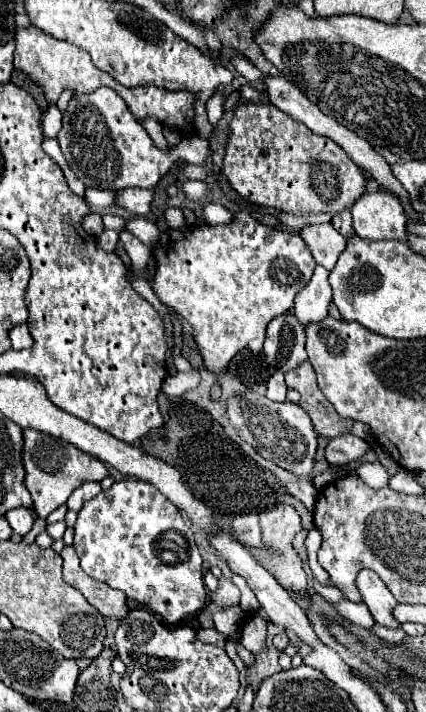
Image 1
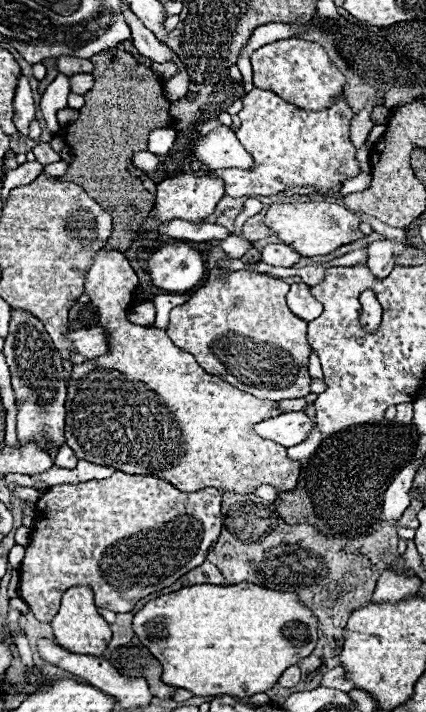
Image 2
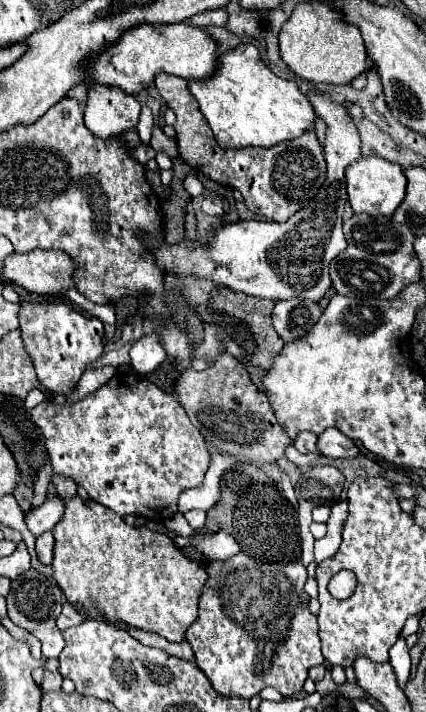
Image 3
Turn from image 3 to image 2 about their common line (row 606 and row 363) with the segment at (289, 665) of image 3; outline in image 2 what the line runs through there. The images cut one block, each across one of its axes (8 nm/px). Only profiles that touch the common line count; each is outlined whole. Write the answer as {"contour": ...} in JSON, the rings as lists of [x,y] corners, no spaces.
{"contour":[[[212,268],[208,274],[208,282],[200,286],[188,302],[172,308],[166,332],[172,338],[172,342],[180,350],[190,352],[208,374],[222,378],[224,382],[236,386],[242,392],[248,392],[256,398],[270,398],[270,400],[302,398],[310,394],[308,360],[312,348],[306,340],[308,324],[292,316],[286,304],[288,288],[290,284],[286,284],[284,280],[254,270],[232,272],[226,276],[226,280],[222,280],[220,270]]]}

